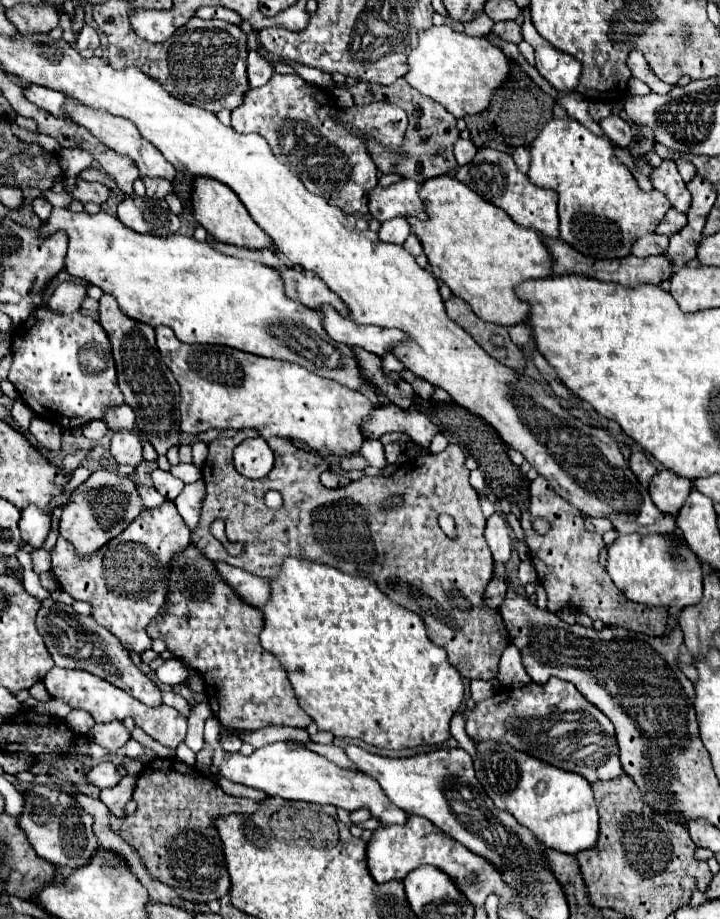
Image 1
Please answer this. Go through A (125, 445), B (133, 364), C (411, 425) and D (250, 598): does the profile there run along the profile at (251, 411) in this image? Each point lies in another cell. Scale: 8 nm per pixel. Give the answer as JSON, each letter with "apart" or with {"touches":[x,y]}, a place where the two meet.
{"A":"apart","B":{"touches":[172,375]},"C":{"touches":[362,424]},"D":"apart"}

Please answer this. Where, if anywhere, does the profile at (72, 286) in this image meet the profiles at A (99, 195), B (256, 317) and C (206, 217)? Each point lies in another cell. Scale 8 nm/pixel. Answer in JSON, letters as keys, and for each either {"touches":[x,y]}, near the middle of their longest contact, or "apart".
{"A":"apart","B":{"touches":[78,280]},"C":"apart"}

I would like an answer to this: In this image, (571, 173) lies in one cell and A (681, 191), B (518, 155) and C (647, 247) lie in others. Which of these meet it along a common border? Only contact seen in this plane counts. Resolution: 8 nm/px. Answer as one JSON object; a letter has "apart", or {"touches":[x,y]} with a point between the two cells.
{"A":{"touches":[664,195]},"B":{"touches":[529,160]},"C":{"touches":[639,237]}}

